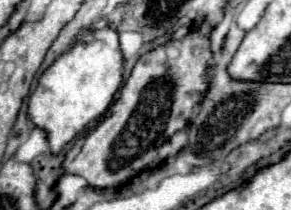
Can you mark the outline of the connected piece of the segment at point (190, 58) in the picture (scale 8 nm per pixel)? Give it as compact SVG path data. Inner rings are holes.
M190 31L180 41L168 41L142 55L108 113L100 119L94 131L76 139L66 153L62 171L84 177L92 189L120 189L136 171L142 171L156 159L162 143L186 127L194 107L202 101L206 91L210 59L210 39L198 35L198 31Z

